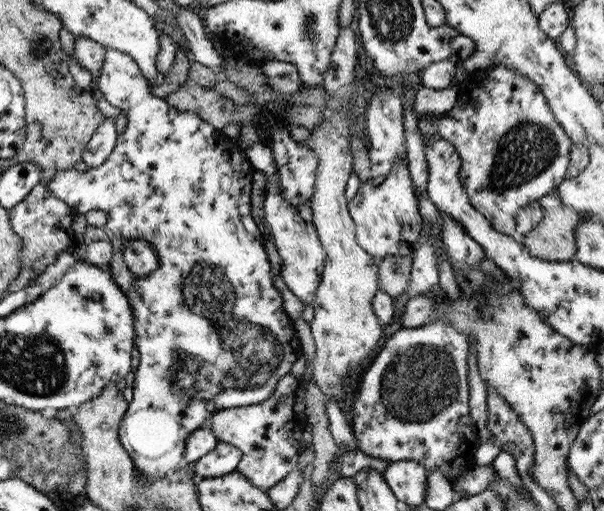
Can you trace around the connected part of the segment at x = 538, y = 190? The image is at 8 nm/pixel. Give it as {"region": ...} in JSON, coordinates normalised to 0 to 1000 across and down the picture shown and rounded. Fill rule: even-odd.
{"region":[[[833,125],[776,145],[753,207],[733,225],[714,231],[714,239],[707,231],[694,233],[690,249],[700,266],[702,286],[719,268],[747,280],[757,294],[762,307],[758,346],[778,397],[828,456],[853,462],[854,423],[863,407],[912,378],[937,348],[947,274],[922,239],[886,160],[859,151]]]}

